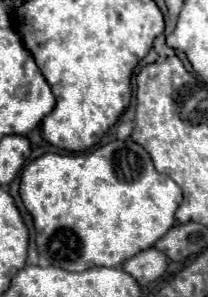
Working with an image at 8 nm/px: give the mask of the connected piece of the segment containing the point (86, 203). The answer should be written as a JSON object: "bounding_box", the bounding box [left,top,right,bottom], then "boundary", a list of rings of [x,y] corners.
{"bounding_box":[20,139,182,271],"boundary":[[[124,139],[120,143],[110,141],[88,153],[46,153],[34,159],[22,171],[20,197],[34,219],[38,253],[50,259],[50,265],[68,271],[84,271],[100,265],[122,267],[124,261],[138,251],[154,247],[154,243],[176,223],[174,213],[182,201],[182,189],[168,175],[154,169],[144,147],[132,139]]]}

